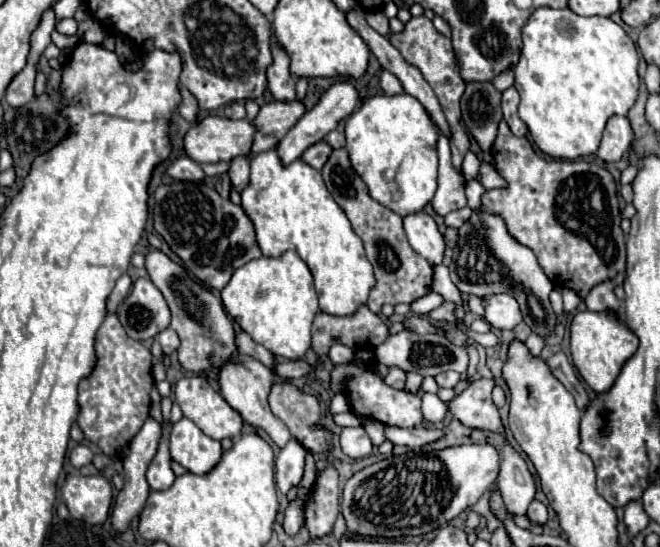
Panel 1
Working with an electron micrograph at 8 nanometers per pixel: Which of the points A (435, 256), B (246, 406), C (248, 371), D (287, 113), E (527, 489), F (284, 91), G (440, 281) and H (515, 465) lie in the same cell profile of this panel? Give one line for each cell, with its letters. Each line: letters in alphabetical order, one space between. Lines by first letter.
A
B C
D
E H
F
G

